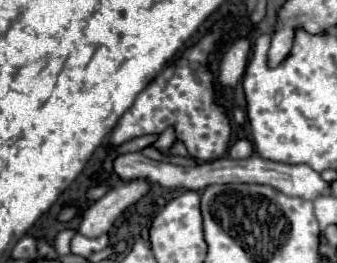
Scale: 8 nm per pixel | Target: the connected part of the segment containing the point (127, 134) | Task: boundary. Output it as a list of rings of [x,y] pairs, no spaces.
[[[220,25],[214,27],[204,39],[200,39],[194,47],[186,49],[184,55],[172,61],[134,101],[134,105],[120,117],[118,125],[112,133],[112,145],[120,145],[140,135],[162,133],[166,127],[174,125],[176,135],[184,141],[188,153],[200,161],[214,161],[226,153],[230,141],[230,123],[222,107],[214,103],[212,89],[212,73],[206,67],[208,53],[216,47],[216,41],[222,37]]]

